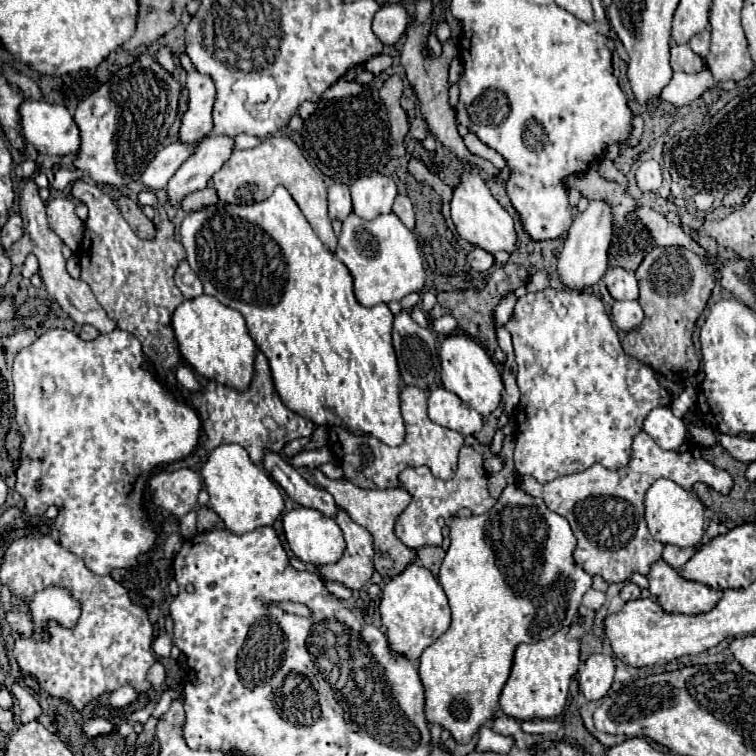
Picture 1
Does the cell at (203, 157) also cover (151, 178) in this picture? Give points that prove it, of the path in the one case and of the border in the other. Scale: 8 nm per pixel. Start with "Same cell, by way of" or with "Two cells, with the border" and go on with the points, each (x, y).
Two cells, with the border (165, 190), (169, 179), (195, 153), (202, 140)

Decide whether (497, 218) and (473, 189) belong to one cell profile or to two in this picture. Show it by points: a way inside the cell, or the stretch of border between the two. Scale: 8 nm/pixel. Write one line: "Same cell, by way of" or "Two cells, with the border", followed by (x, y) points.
Same cell, by way of (491, 220)

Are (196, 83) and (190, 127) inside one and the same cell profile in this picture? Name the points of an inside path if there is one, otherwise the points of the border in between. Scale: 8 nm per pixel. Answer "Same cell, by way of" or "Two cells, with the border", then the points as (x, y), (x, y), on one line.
Same cell, by way of (197, 105)

